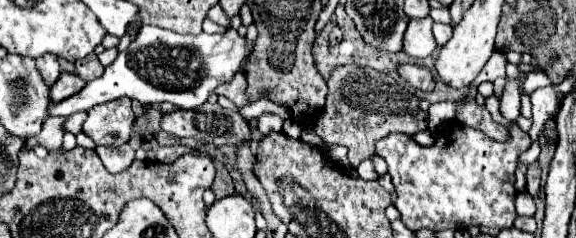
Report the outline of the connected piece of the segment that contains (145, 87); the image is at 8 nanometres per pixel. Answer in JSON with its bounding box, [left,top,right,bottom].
[48,24,254,116]

